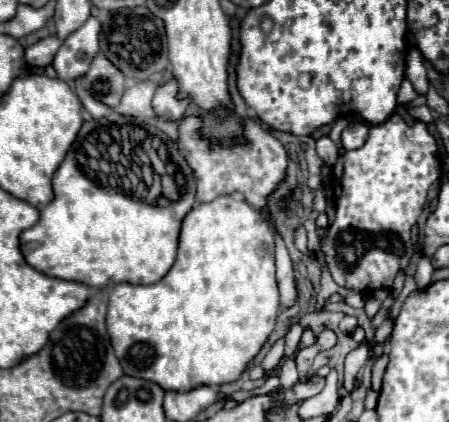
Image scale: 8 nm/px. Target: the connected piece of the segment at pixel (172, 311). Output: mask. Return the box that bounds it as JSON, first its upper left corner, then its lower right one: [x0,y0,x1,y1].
[107,194,279,392]

